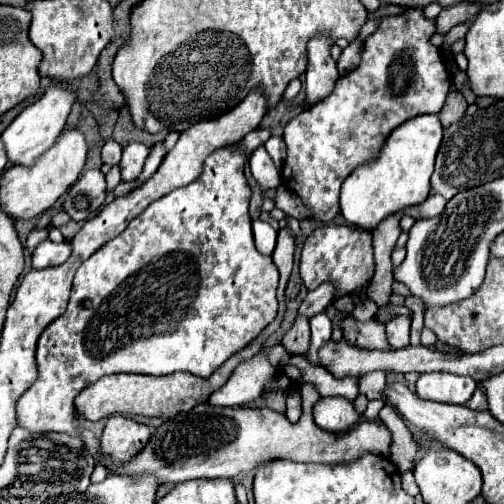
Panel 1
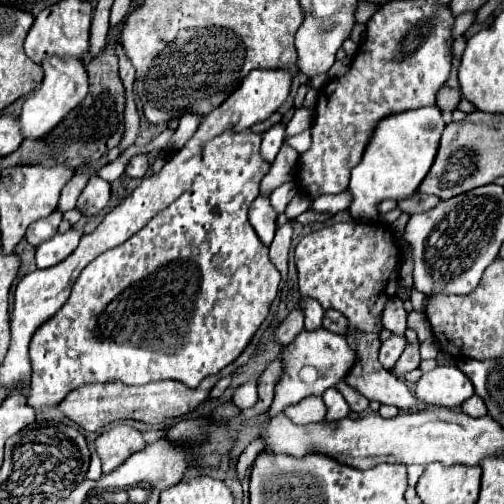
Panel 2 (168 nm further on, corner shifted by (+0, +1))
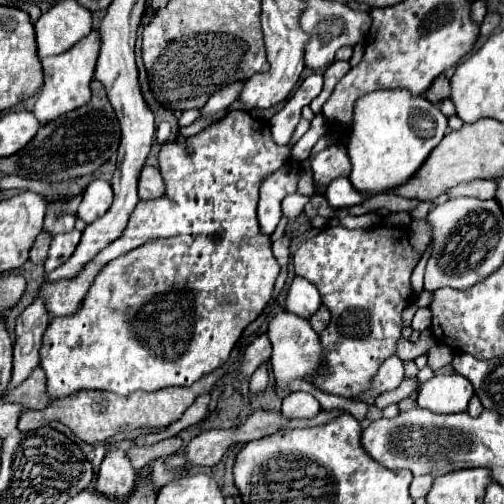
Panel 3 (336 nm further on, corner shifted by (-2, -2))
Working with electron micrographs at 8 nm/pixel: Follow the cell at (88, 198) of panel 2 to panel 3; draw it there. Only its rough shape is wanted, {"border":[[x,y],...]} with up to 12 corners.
{"border":[[94,179],[82,195],[78,217],[92,223],[112,205],[112,187]]}

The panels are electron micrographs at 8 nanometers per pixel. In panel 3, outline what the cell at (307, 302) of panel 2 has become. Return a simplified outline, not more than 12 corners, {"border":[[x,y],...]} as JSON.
{"border":[[296,277],[286,311],[310,319],[322,305],[318,289]]}

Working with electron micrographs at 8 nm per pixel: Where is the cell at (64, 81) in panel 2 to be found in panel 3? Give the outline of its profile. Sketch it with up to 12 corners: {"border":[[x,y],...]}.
{"border":[[96,31],[42,59],[32,109],[46,125],[90,101]]}

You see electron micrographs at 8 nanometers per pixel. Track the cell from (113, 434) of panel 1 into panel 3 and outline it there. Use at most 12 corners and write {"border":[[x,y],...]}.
{"border":[[110,447],[96,491],[124,499],[136,471],[126,451]]}

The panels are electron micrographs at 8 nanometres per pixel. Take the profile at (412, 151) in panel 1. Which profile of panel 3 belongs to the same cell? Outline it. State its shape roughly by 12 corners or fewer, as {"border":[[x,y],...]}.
{"border":[[404,89],[360,97],[350,183],[404,185],[446,135],[440,107]]}

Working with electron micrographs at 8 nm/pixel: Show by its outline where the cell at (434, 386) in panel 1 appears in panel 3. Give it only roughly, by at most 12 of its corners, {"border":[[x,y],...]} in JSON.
{"border":[[434,375],[418,389],[418,407],[434,413],[466,411],[472,383]]}

